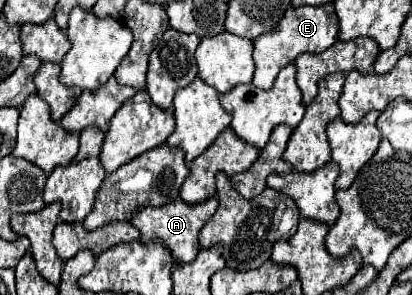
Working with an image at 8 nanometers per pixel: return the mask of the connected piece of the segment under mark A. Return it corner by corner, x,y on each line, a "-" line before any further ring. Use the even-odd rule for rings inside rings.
210,197
210,199
206,199
204,203
198,203
198,205
188,205
182,199
176,199
174,203
168,203
164,207
144,207
144,209
140,209
134,215
132,225
136,229
140,229
140,233
142,233
140,241
144,245
158,239
172,253
172,259
176,263
188,263
196,257
196,253
200,249
198,247
198,233
210,221
210,217
216,213
216,207
218,207
216,197

